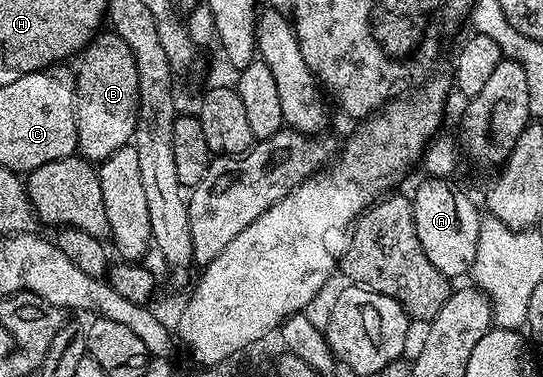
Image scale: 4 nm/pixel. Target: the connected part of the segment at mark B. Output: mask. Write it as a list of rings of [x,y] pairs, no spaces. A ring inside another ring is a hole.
[[[114,32],[103,33],[96,33],[95,37],[87,43],[78,59],[80,62],[75,75],[75,91],[79,97],[79,107],[77,108],[78,153],[92,164],[104,162],[109,155],[117,152],[117,148],[128,145],[132,141],[138,120],[137,61],[121,36]]]

